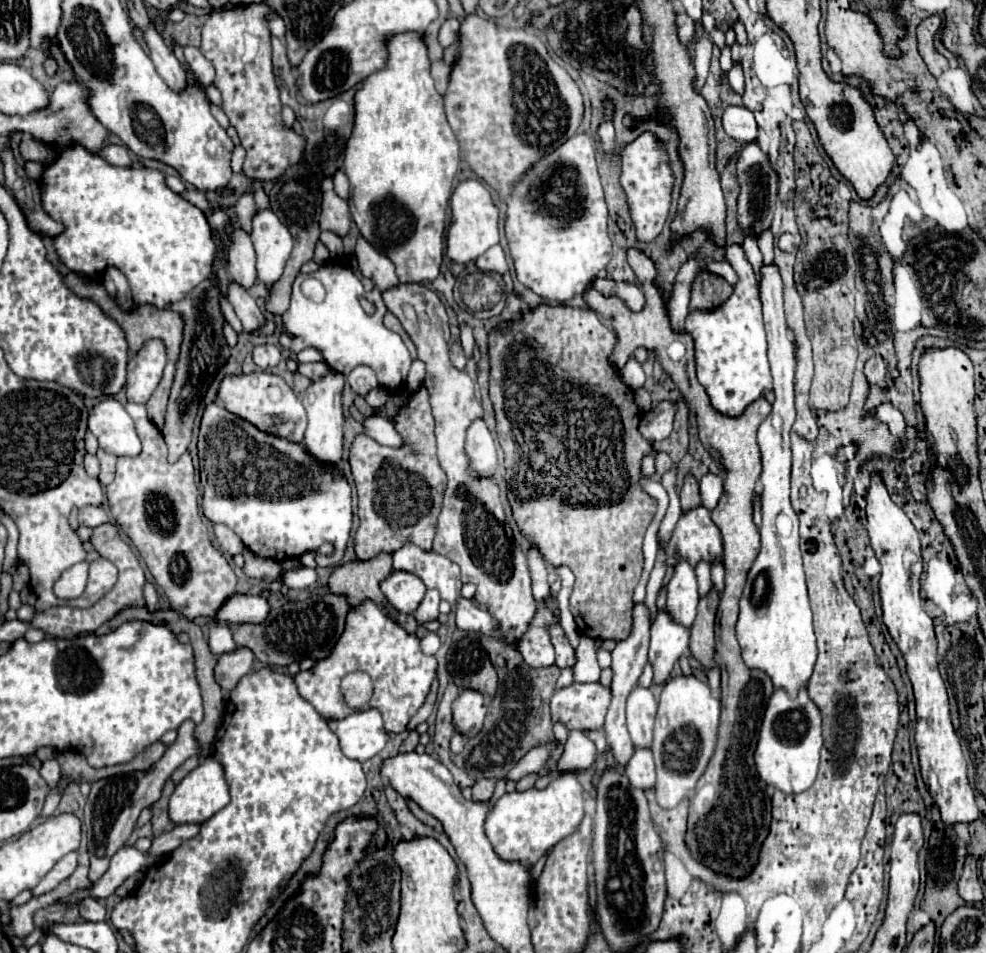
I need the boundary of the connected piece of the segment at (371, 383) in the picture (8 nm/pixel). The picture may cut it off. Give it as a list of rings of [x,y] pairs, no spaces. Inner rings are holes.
[[[357,366],[357,368],[353,368],[353,372],[349,372],[349,376],[347,376],[347,382],[349,382],[349,386],[359,396],[365,396],[371,388],[379,386],[375,370],[369,368],[369,366]]]

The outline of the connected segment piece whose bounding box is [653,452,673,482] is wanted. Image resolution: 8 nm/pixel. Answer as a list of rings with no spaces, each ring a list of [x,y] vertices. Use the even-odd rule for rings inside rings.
[[[659,452],[659,454],[657,454],[657,462],[655,462],[655,466],[657,466],[657,474],[653,476],[653,480],[655,480],[655,482],[661,482],[663,474],[665,474],[665,472],[669,472],[669,470],[673,468],[673,462],[671,462],[669,454]]]

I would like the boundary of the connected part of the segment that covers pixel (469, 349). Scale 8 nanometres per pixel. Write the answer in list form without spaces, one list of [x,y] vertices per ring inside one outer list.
[[[461,322],[459,328],[461,328],[461,344],[463,344],[467,356],[471,356],[471,354],[473,354],[473,346],[475,346],[475,342],[473,342],[473,332],[471,332],[471,328],[469,328],[465,322]]]

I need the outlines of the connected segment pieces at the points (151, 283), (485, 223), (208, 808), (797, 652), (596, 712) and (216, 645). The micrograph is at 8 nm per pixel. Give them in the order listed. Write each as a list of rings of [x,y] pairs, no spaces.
[[[81,146],[65,148],[61,156],[49,168],[45,168],[41,180],[41,198],[45,212],[53,220],[65,224],[65,232],[53,238],[63,264],[85,278],[99,278],[105,266],[117,266],[127,276],[133,298],[139,304],[155,304],[157,308],[167,308],[169,304],[183,300],[211,274],[215,244],[211,240],[211,228],[205,220],[205,214],[193,204],[185,202],[179,194],[171,192],[165,186],[163,178],[165,176],[159,170],[111,166],[101,156],[91,154]]]
[[[459,182],[451,196],[451,212],[453,218],[447,232],[447,256],[453,262],[467,264],[469,260],[477,260],[493,244],[499,244],[499,208],[493,204],[493,198],[483,182]]]
[[[205,756],[195,770],[191,770],[177,786],[169,798],[169,818],[175,824],[185,822],[205,822],[209,816],[219,812],[229,804],[229,784],[225,780],[225,768],[213,756]]]
[[[761,264],[759,292],[761,292],[763,320],[769,342],[769,364],[773,374],[775,402],[771,414],[759,426],[759,448],[763,460],[763,472],[761,472],[763,524],[759,528],[761,550],[749,570],[749,578],[741,596],[737,640],[743,652],[743,662],[749,668],[763,670],[777,688],[785,688],[789,696],[797,696],[799,688],[807,684],[813,672],[813,664],[817,660],[817,646],[815,646],[805,574],[801,566],[799,530],[797,530],[799,522],[789,502],[789,488],[791,488],[789,432],[795,422],[795,404],[793,404],[795,358],[783,314],[781,276],[775,264]]]
[[[599,682],[571,684],[553,694],[551,716],[565,722],[569,730],[599,730],[605,722],[609,700],[609,688],[603,688]]]
[[[213,624],[211,626],[211,636],[209,636],[209,648],[213,654],[225,654],[237,648],[231,638],[231,628],[227,624]]]

